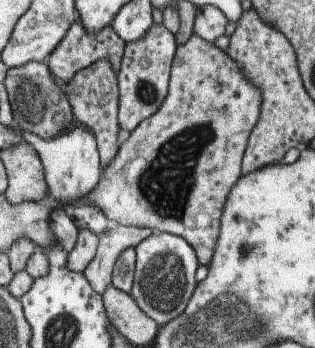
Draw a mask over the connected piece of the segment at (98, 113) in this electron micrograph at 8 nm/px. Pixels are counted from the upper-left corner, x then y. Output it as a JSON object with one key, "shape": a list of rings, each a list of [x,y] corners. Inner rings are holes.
{"shape":[[[99,59],[94,65],[89,65],[75,73],[75,77],[62,86],[71,105],[77,123],[93,131],[99,151],[102,169],[105,169],[118,153],[117,136],[119,133],[118,107],[119,107],[119,81],[118,73],[113,71],[107,59]]]}

